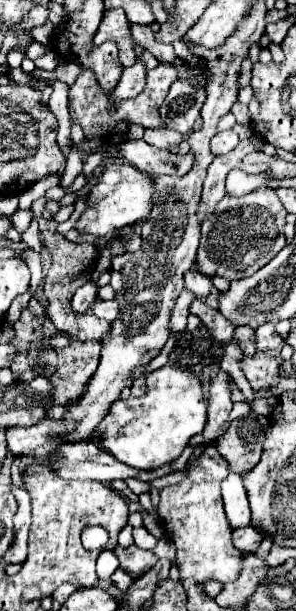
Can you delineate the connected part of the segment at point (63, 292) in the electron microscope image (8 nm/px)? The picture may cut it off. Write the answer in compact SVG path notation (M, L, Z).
M40 230L40 240L44 244L44 248L52 254L52 268L48 272L48 278L44 278L44 296L48 300L48 308L46 312L50 314L50 320L54 320L54 326L58 326L58 330L70 334L70 338L74 340L102 340L106 336L106 330L110 328L108 322L102 322L94 316L78 316L74 310L72 310L72 296L74 292L84 286L92 272L94 272L94 266L96 266L96 258L98 258L98 250L94 244L78 244L78 242L68 242L66 238L62 238L60 234L56 232L50 232L50 230Z

